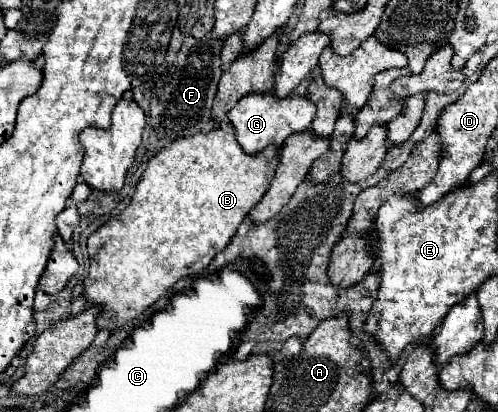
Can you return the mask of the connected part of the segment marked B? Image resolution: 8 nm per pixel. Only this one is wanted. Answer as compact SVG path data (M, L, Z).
M227 124L207 134L179 138L155 154L129 206L87 240L91 268L81 296L89 306L101 310L97 316L99 330L123 328L183 276L199 276L267 192L279 164L279 152L279 148L271 148L271 152L247 156Z

